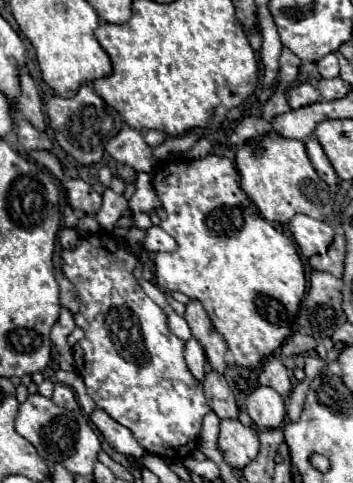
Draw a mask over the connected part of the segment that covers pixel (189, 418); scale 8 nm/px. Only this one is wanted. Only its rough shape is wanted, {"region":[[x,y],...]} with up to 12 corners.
{"region":[[108,233],[62,251],[74,367],[146,451],[184,461],[210,405]]}

